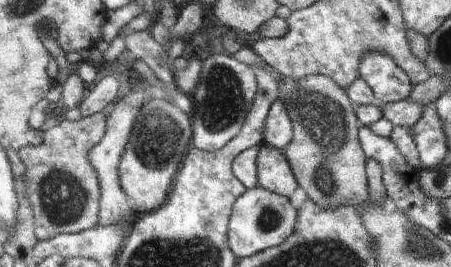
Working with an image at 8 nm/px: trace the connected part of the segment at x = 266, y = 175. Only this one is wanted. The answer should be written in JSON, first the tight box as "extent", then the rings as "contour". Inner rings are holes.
{"extent":[257,144,299,199],"contour":[[[263,144],[257,160],[257,182],[267,192],[290,199],[299,188],[283,152]]]}

